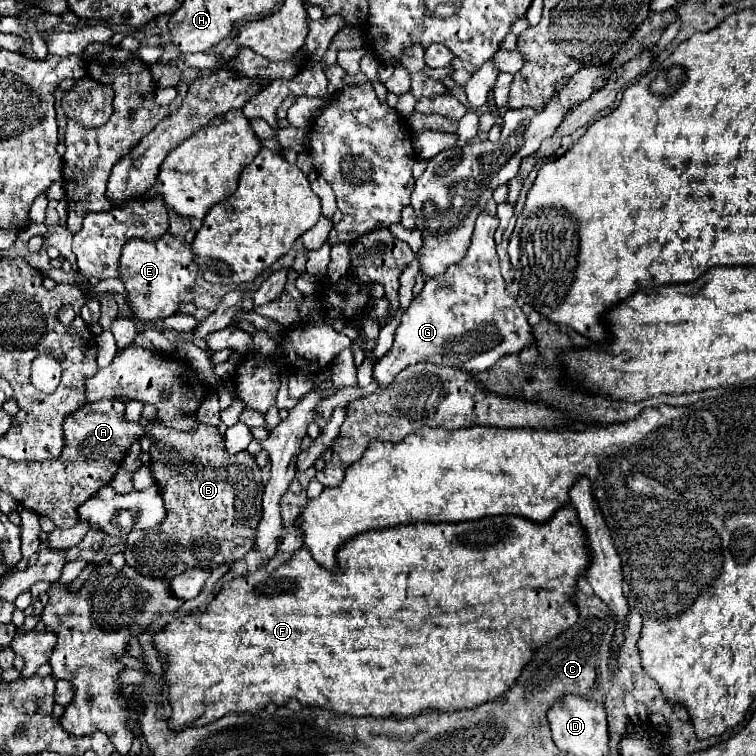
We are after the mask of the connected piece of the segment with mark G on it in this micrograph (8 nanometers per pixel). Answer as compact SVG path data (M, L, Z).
M482 211L476 219L472 243L466 251L466 257L454 263L452 267L448 267L446 273L430 277L424 289L412 299L408 309L402 313L400 325L396 327L392 349L374 363L372 375L380 387L386 387L402 369L420 361L430 361L434 365L444 365L444 367L456 367L466 373L478 373L490 369L502 355L520 353L522 349L532 345L532 333L530 333L532 329L526 321L524 311L520 309L514 297L506 295L506 285L500 273L494 241L496 227L498 227L498 217L492 217L486 211Z

